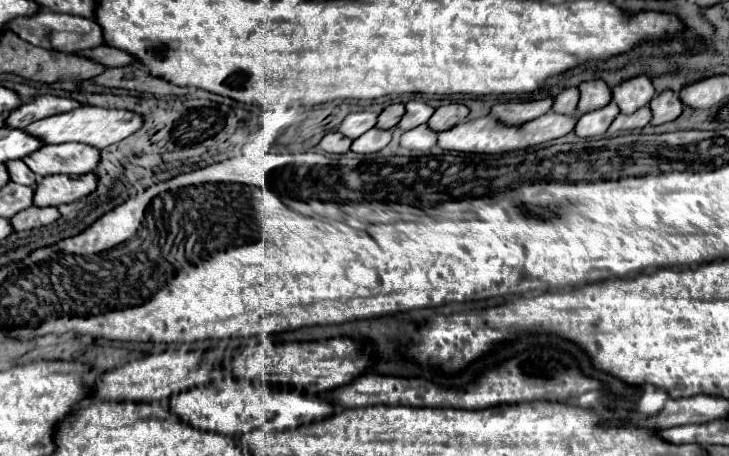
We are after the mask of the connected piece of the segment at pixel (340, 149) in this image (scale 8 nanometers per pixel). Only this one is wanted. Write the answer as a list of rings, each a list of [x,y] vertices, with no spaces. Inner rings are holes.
[[[333,131],[333,133],[327,133],[327,135],[321,139],[319,147],[321,147],[325,153],[347,153],[349,147],[351,147],[351,141],[349,141],[347,137],[339,135],[337,131]]]

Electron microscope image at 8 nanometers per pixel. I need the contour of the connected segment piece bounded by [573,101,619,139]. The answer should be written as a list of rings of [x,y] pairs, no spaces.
[[[611,101],[609,105],[605,105],[603,109],[597,109],[593,113],[585,113],[577,119],[577,125],[575,125],[575,135],[577,137],[583,137],[583,139],[589,139],[589,137],[597,137],[597,135],[603,135],[609,125],[613,123],[613,119],[619,115],[619,107],[615,107],[615,103]]]

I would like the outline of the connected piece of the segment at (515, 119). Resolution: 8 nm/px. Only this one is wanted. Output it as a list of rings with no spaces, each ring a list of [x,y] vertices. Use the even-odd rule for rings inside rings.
[[[553,99],[521,101],[521,103],[497,103],[491,107],[491,117],[503,125],[523,125],[531,119],[545,115],[553,105]]]

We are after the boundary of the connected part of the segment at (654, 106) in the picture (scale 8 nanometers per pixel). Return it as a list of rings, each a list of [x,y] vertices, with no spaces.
[[[663,91],[661,95],[657,95],[651,103],[651,113],[653,113],[653,119],[651,119],[651,125],[663,125],[663,123],[669,123],[673,119],[677,119],[683,111],[683,103],[679,99],[677,93],[673,91]]]

